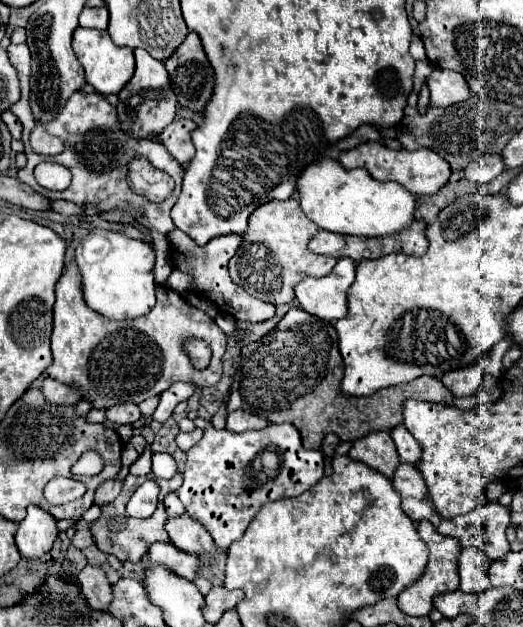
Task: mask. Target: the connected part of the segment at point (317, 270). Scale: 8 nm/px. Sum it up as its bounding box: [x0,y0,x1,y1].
[229,199,337,305]

